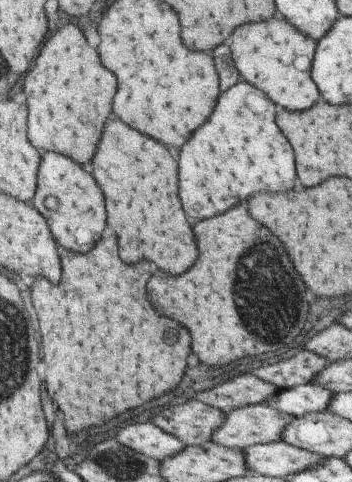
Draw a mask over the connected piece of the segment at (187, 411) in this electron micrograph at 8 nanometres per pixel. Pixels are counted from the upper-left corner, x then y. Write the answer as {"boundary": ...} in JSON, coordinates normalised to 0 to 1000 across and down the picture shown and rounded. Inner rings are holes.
{"boundary":[[[548,828],[463,851],[435,876],[528,925],[571,925],[602,913],[602,900],[636,878],[642,859],[642,853]]]}

